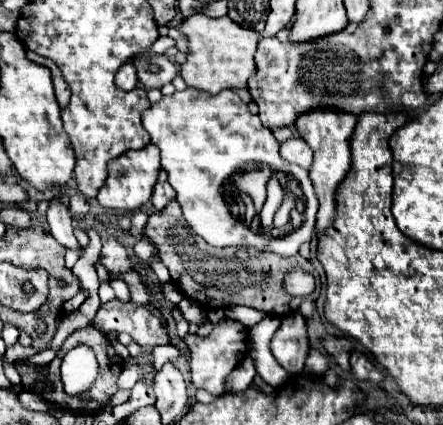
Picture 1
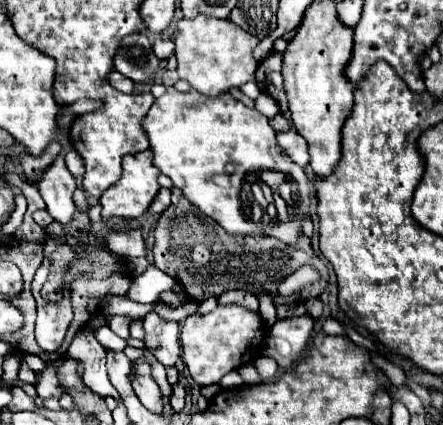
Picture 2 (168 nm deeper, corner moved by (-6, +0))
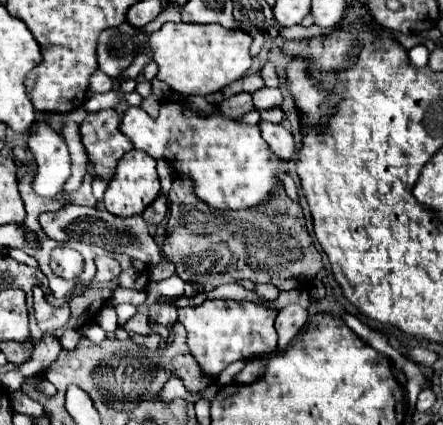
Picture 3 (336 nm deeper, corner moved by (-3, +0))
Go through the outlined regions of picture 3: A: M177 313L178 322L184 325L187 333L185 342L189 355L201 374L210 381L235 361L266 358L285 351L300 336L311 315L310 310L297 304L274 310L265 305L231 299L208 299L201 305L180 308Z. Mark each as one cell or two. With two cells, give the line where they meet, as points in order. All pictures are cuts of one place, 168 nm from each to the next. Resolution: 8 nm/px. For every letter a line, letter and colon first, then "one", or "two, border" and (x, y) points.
A: two, border (277, 310), (274, 320), (277, 351)

